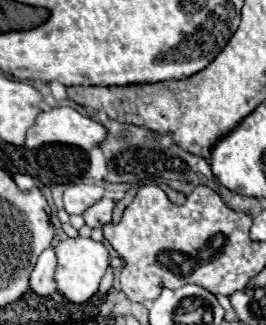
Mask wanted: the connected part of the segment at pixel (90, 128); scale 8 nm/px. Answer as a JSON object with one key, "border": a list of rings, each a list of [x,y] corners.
{"border":[[[52,108],[44,110],[34,128],[30,128],[26,138],[26,148],[38,148],[42,144],[70,144],[84,150],[90,150],[94,146],[100,146],[108,136],[108,130],[96,122],[94,118],[88,118],[74,108]]]}

